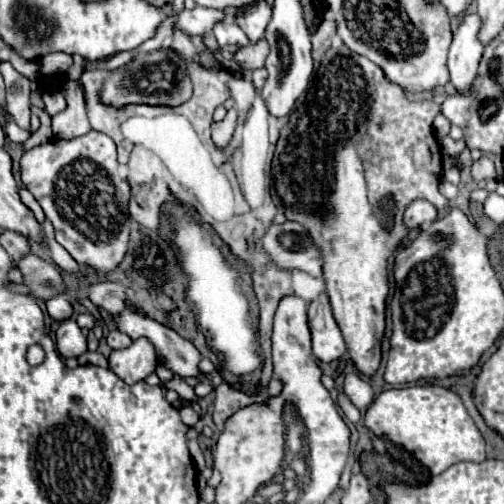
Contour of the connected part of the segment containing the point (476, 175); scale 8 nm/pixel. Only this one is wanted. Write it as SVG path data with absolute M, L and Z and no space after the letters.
M482 157L478 161L474 161L472 165L472 179L474 181L482 181L482 179L498 179L494 161L490 157Z

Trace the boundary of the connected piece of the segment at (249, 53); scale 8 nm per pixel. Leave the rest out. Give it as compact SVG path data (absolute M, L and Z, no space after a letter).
M260 39L256 45L246 45L244 49L238 49L234 53L234 59L244 67L244 69L258 69L258 67L264 67L266 63L266 57L270 53L270 45L266 39Z

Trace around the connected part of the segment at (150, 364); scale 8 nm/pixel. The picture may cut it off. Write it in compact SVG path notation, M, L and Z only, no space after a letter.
M140 337L130 347L112 351L108 363L108 369L114 371L124 383L134 385L152 375L158 365L164 365L164 359L154 351L154 345L146 337Z

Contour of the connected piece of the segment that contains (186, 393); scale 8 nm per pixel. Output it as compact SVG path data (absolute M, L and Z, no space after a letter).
M172 379L172 381L167 381L164 383L164 386L168 390L174 390L178 395L180 395L180 399L184 399L184 401L188 401L190 405L192 405L193 409L196 409L196 412L200 412L200 405L198 405L198 397L196 397L196 393L194 393L194 389L184 381L184 379Z

